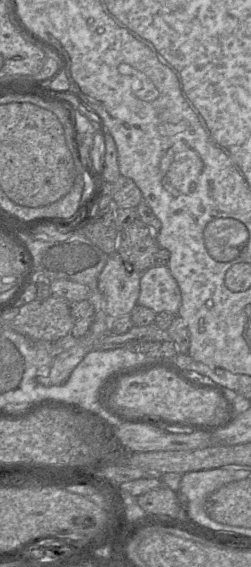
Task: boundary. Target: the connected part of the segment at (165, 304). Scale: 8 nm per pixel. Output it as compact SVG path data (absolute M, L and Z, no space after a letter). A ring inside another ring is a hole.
M151 267L141 274L138 304L152 309L156 314L178 314L181 291L168 267Z

